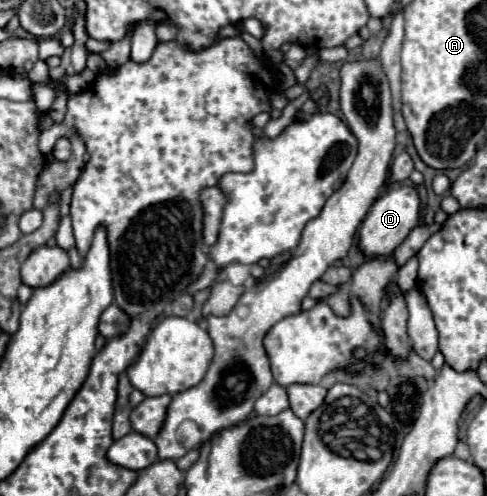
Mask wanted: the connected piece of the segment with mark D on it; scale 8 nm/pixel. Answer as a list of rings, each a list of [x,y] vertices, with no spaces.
[[[397,185],[393,189],[389,189],[383,197],[379,197],[365,221],[361,223],[359,235],[361,235],[361,249],[367,257],[375,257],[375,255],[385,255],[385,253],[393,253],[397,245],[401,245],[405,241],[405,237],[409,235],[409,231],[413,227],[419,225],[419,215],[421,215],[421,197],[415,185]]]

